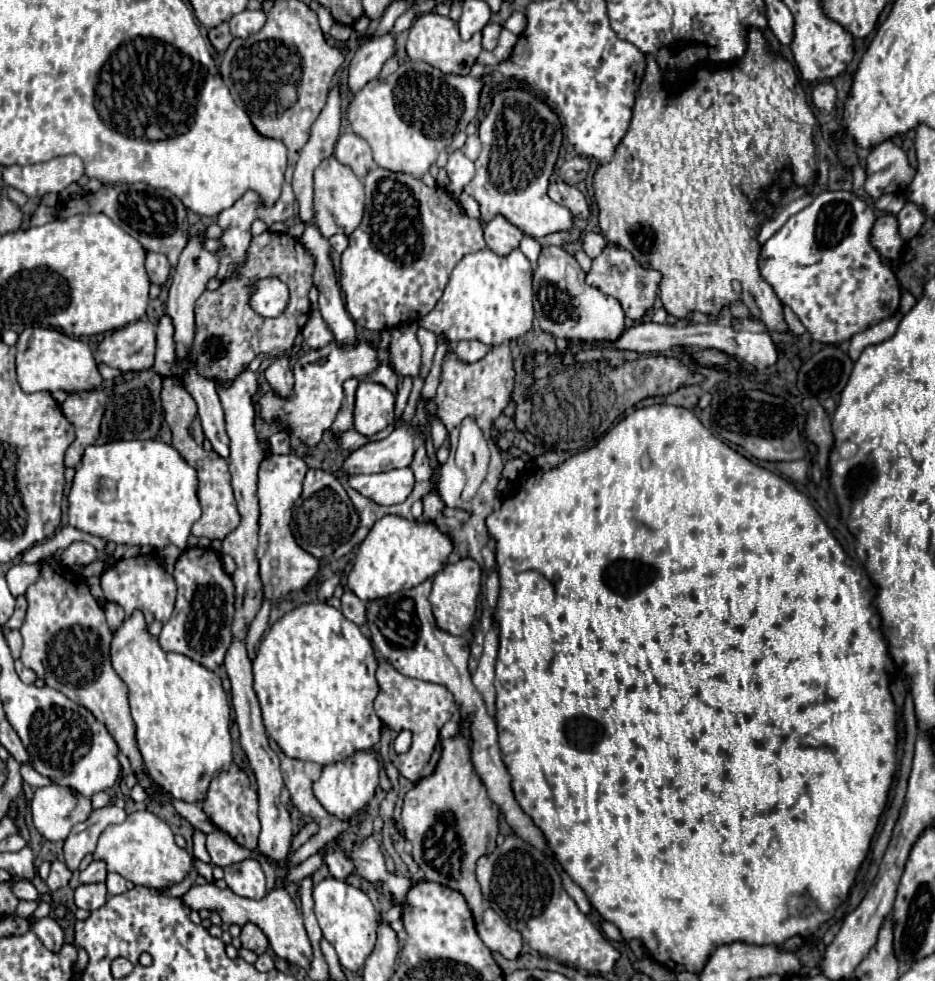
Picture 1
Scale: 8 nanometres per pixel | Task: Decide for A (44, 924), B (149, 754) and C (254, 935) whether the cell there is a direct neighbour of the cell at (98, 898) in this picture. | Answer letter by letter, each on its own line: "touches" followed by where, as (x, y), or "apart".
A: apart
B: apart
C: apart

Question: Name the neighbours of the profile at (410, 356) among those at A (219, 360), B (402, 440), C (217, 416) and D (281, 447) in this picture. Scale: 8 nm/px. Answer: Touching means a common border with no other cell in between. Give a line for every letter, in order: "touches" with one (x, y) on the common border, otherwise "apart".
A: apart
B: apart
C: apart
D: apart

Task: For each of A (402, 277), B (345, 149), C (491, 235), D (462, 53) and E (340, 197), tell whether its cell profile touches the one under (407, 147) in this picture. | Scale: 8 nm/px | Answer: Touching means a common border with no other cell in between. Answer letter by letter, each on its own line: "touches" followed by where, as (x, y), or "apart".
A: touches (404, 173)
B: touches (367, 143)
C: apart
D: touches (437, 68)
E: apart

